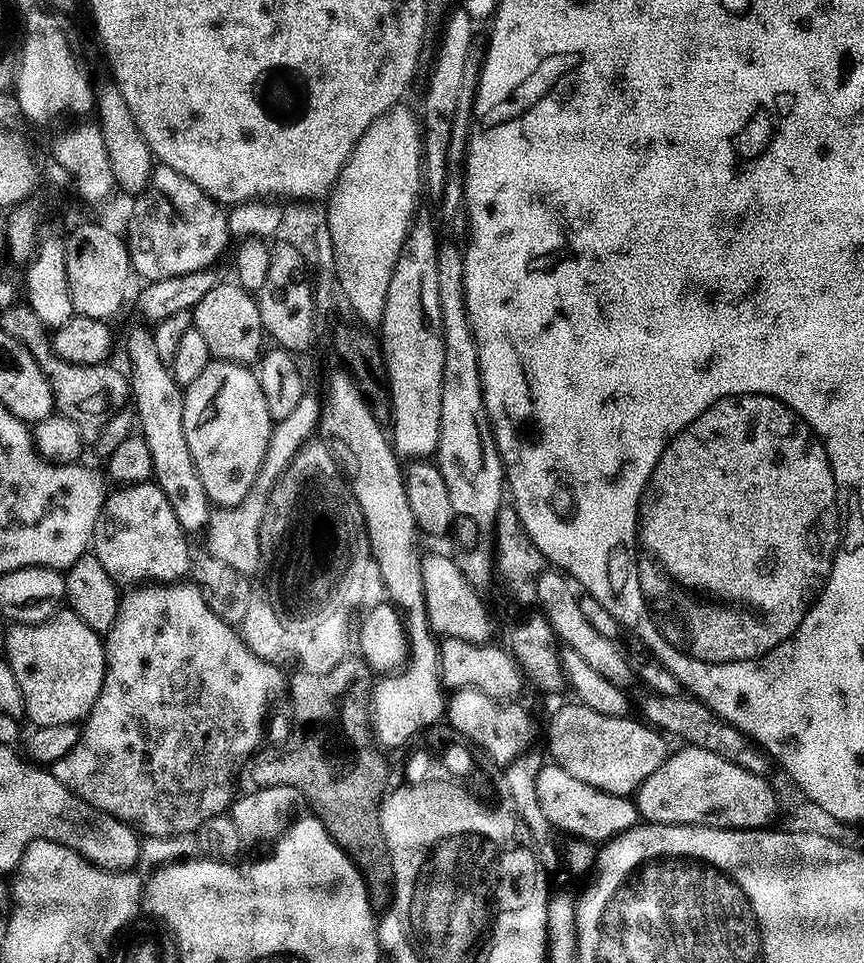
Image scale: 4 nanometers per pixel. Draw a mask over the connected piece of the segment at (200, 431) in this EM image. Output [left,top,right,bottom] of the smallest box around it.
[183,362,274,508]

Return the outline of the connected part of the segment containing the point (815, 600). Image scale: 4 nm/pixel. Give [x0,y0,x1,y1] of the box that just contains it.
[632,392,848,668]

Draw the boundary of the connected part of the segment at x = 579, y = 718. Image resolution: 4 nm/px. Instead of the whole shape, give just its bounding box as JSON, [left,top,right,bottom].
[548,706,669,797]

